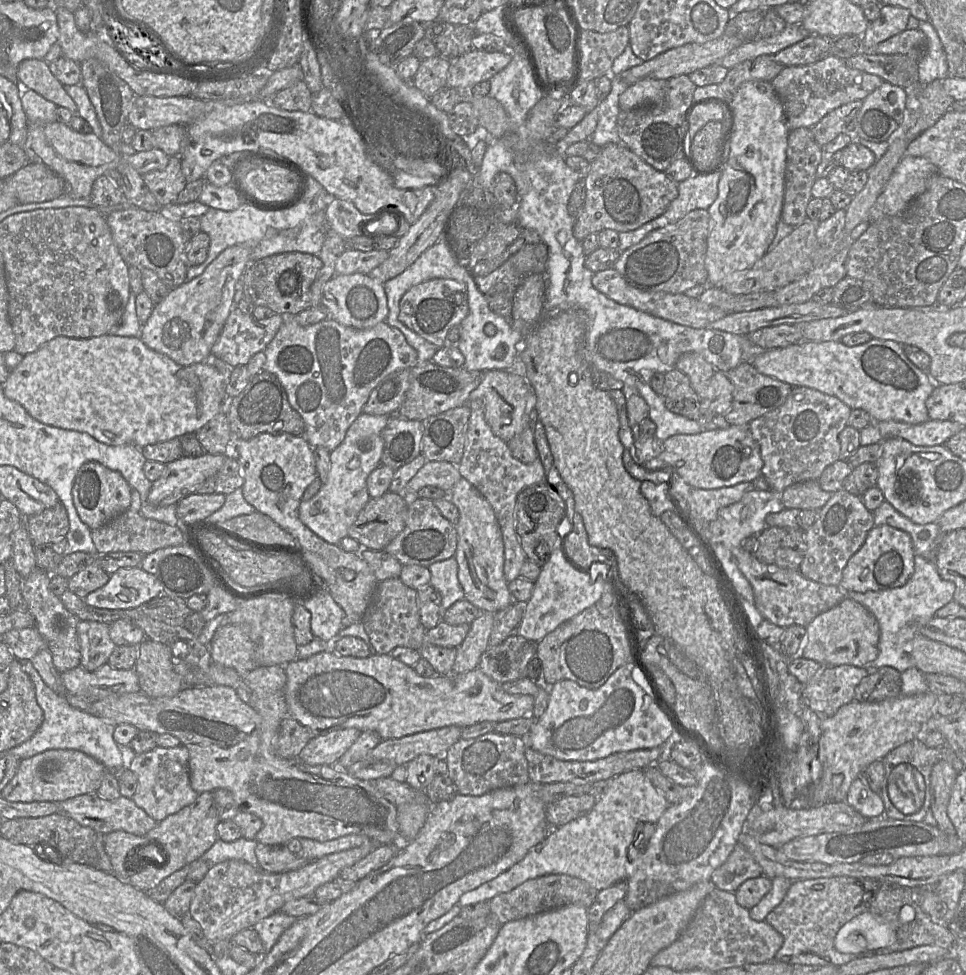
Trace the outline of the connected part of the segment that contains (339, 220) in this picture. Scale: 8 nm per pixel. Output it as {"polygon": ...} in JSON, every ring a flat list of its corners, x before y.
{"polygon":[[329,198,326,207,327,227,346,240,365,234,364,226,380,214,362,214,350,201]]}

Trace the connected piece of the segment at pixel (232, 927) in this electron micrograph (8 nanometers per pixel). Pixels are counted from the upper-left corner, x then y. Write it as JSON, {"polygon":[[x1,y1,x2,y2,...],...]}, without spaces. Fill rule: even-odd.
{"polygon":[[369,842,285,873,268,873,241,860,215,864,196,885,188,914,200,924,208,946,221,940,231,940,239,931,252,928,260,920,279,912,288,901,313,896,318,887,336,880,343,869,366,857,375,846]]}

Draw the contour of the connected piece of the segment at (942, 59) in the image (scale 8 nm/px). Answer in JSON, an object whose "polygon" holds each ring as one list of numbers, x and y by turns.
{"polygon":[[920,21,919,29,929,39,927,54,918,62,919,82,928,85,934,80,943,80,949,76,946,53,938,33,932,23]]}

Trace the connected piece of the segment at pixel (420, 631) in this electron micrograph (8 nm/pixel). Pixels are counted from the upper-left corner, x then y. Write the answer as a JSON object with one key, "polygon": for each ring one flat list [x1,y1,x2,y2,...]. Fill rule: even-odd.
{"polygon":[[400,578,379,582,361,623,378,655,390,654,396,647,419,651,424,645,427,630,420,621,417,590,403,584]]}

